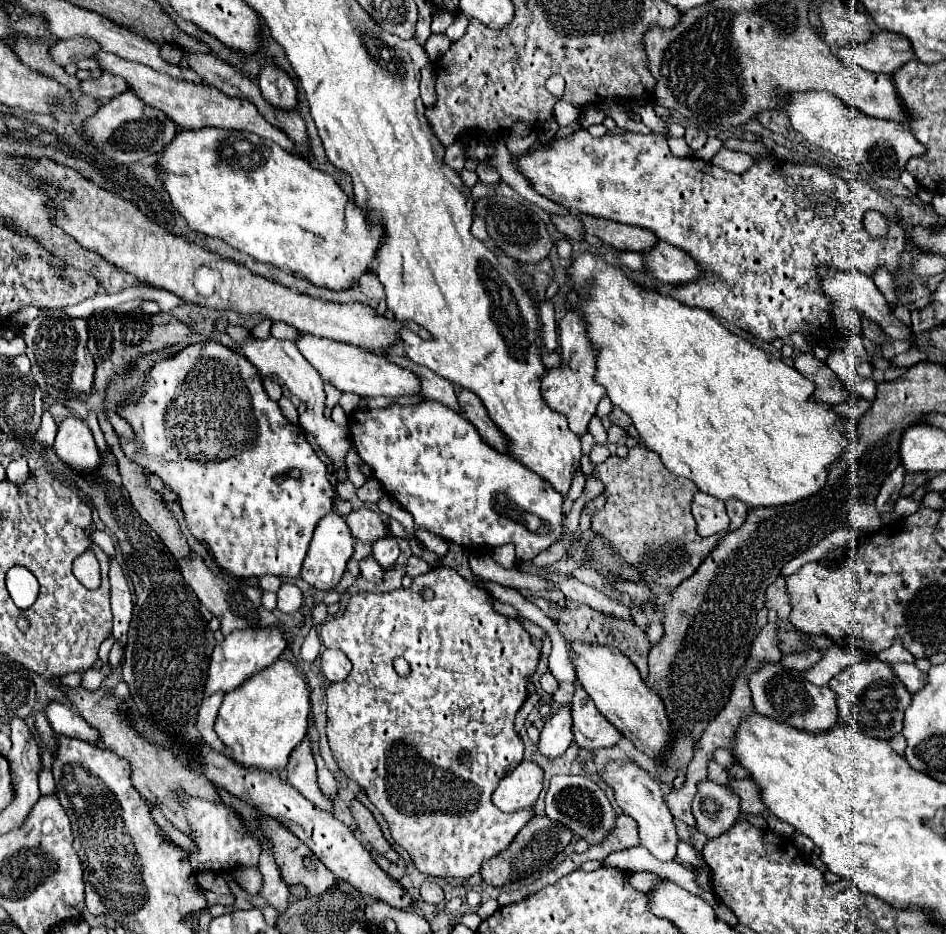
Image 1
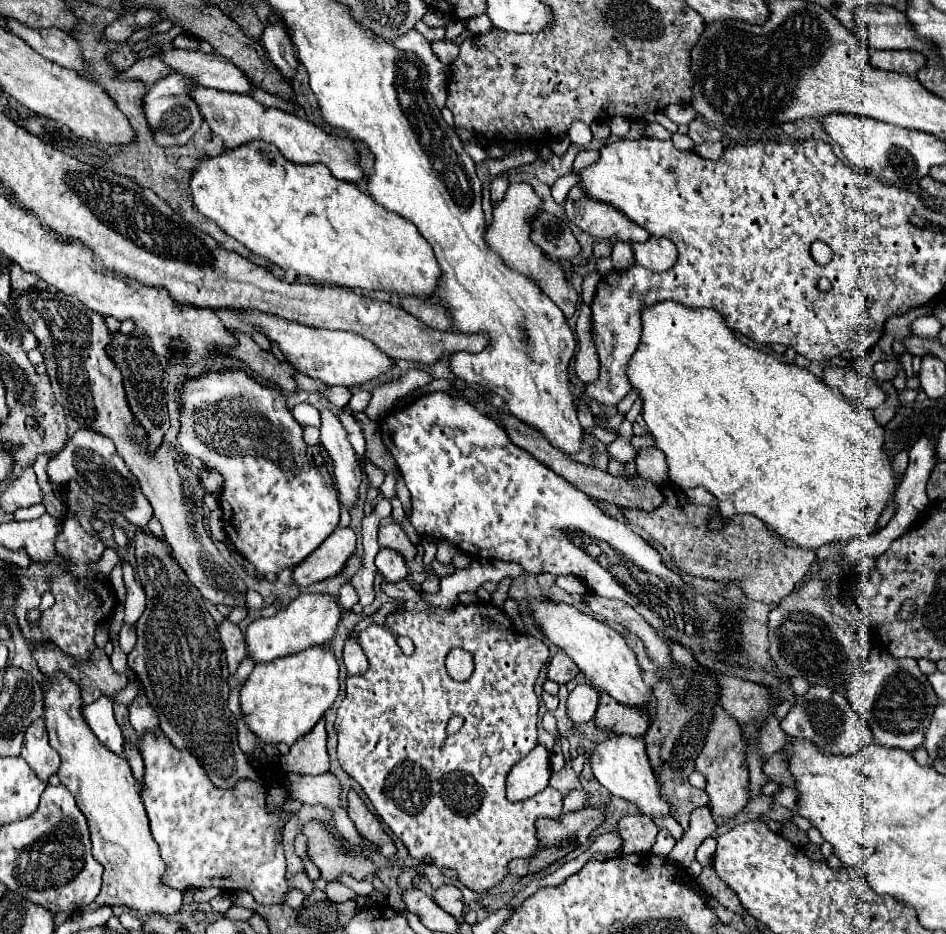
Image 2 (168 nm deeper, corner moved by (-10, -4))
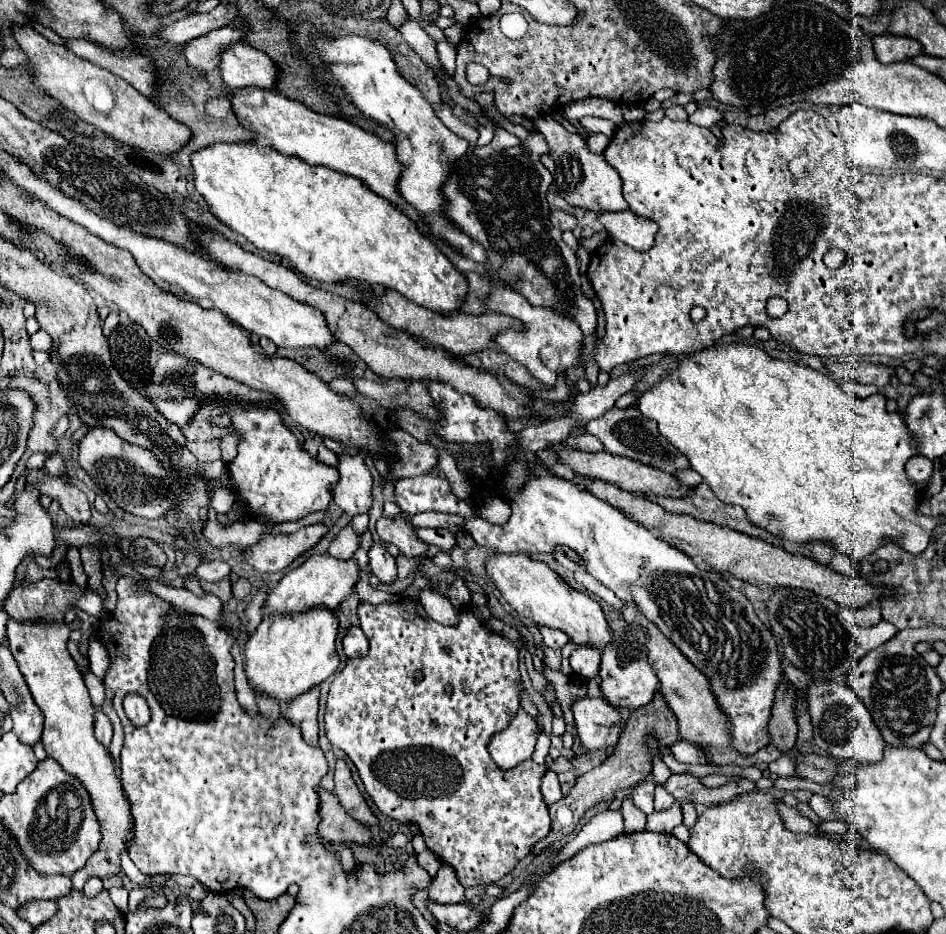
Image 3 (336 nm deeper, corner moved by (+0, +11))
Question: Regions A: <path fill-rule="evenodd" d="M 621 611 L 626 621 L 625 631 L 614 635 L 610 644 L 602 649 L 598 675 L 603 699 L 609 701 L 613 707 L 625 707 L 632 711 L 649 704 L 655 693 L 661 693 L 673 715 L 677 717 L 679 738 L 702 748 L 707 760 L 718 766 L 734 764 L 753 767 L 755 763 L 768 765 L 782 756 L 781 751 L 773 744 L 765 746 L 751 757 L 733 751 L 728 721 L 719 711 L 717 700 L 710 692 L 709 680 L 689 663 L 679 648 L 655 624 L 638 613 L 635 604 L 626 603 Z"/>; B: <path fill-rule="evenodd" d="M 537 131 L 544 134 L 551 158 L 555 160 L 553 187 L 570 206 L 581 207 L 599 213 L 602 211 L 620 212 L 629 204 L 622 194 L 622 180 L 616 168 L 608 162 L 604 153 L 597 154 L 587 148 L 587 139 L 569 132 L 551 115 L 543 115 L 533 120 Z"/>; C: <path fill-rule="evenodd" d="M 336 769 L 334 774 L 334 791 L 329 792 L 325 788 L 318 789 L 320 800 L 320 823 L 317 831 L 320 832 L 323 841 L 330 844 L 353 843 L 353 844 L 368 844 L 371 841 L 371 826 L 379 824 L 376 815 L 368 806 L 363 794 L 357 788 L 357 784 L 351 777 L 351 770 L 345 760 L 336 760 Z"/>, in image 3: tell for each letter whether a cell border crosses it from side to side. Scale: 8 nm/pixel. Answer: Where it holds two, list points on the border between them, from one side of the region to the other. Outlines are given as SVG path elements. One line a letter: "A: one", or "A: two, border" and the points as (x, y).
A: two, border (626, 623), (640, 626), (645, 630), (647, 661), (658, 677), (658, 691)
B: one
C: two, border (333, 792), (336, 794), (340, 805), (352, 817), (368, 828)

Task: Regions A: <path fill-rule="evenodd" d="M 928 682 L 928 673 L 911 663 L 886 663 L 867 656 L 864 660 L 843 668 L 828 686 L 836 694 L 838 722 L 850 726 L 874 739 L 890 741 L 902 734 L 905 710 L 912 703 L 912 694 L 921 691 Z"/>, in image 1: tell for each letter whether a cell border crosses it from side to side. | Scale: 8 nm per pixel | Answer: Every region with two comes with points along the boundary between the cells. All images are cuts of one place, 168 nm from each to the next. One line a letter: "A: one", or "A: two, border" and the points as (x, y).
A: two, border (892, 664), (891, 668), (894, 675), (912, 693)

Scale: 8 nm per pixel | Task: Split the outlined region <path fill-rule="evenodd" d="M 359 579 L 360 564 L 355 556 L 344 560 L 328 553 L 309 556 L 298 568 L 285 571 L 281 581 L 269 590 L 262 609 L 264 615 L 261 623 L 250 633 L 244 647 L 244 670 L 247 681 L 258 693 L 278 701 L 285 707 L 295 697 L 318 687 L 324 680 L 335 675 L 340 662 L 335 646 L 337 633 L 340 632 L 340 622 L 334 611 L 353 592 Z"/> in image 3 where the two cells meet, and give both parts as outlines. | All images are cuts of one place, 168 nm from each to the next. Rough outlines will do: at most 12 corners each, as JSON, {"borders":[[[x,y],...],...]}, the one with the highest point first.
{"borders":[[[309,556],[269,590],[264,615],[336,611],[360,579],[356,557]],[[326,606],[263,615],[244,647],[247,681],[287,706],[335,675]]]}

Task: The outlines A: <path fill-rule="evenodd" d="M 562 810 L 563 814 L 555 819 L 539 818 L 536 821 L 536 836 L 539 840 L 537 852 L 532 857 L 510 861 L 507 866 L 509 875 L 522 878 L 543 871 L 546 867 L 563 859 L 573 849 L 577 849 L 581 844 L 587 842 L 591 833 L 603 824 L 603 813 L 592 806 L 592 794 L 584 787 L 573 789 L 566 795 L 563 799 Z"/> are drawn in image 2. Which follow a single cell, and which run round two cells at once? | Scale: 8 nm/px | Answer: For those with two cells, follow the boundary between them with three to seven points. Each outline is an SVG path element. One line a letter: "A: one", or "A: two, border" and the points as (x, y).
A: two, border (592, 806), (577, 811), (563, 814)

